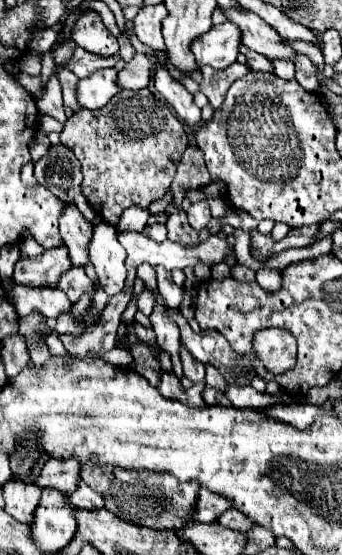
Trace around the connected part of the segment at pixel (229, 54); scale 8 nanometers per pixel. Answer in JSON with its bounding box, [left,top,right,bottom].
[191,22,241,68]

